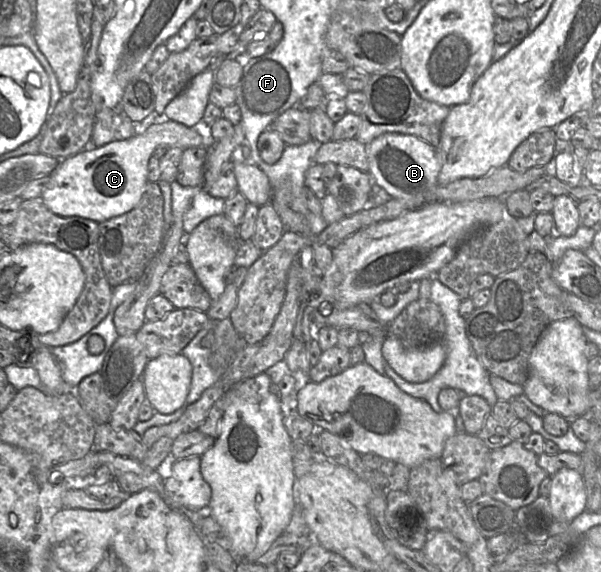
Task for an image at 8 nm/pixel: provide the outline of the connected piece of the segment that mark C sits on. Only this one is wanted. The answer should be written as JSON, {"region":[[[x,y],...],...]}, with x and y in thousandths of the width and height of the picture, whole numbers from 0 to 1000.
{"region":[[[288,210],[253,217],[236,234],[171,255],[136,262],[103,278],[70,341],[78,364],[103,379],[130,378],[163,390],[215,371],[231,355],[246,315],[246,283],[266,253],[303,262],[319,257],[349,259],[358,245],[338,240],[321,224]]]}

